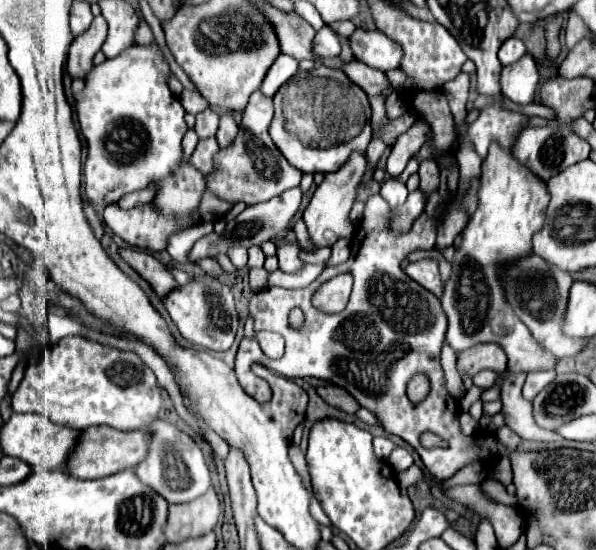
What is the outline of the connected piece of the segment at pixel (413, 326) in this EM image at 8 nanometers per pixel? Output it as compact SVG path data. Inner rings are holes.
M378 193L370 195L364 203L360 227L350 241L352 251L346 263L338 267L326 267L322 275L304 289L270 287L252 295L252 299L248 301L248 313L254 319L254 329L280 333L286 341L286 351L280 359L268 359L254 339L244 339L236 355L236 375L240 377L244 391L260 402L268 401L271 392L268 383L253 374L251 366L254 363L260 363L266 369L290 379L316 377L346 389L362 407L376 413L380 425L388 433L400 435L406 443L410 443L434 477L446 481L470 461L484 461L502 455L504 447L488 431L480 431L476 435L476 441L474 437L464 437L460 433L459 421L454 419L459 414L459 401L448 395L440 367L440 349L444 345L448 321L444 317L440 301L402 271L402 261L410 251L434 247L436 219L422 213L412 223L410 231L396 233L392 231L390 217L390 205ZM348 271L354 277L354 289L346 309L334 315L316 309L312 305L316 283L326 283L328 279ZM294 307L300 307L304 311L304 323L300 329L290 329L288 315ZM414 373L426 373L432 387L428 397L418 405L412 405L406 397L406 383ZM426 431L446 439L448 447L422 447L420 435Z

